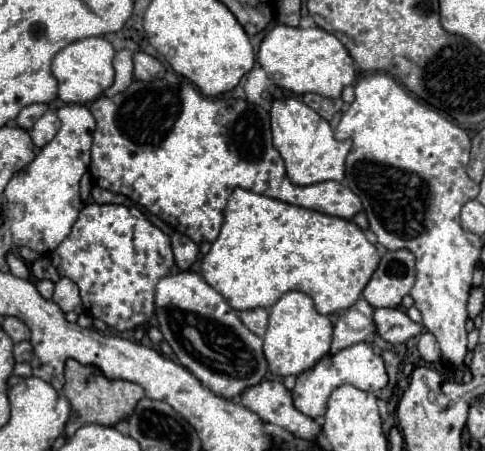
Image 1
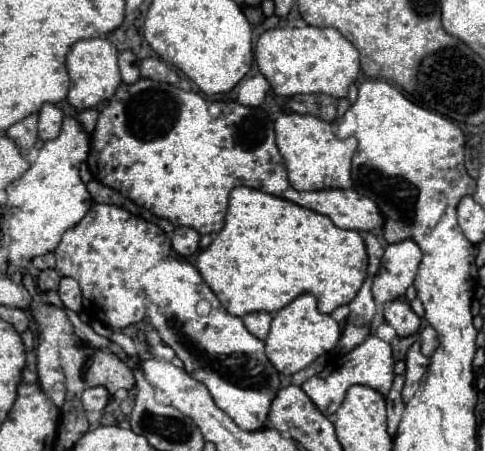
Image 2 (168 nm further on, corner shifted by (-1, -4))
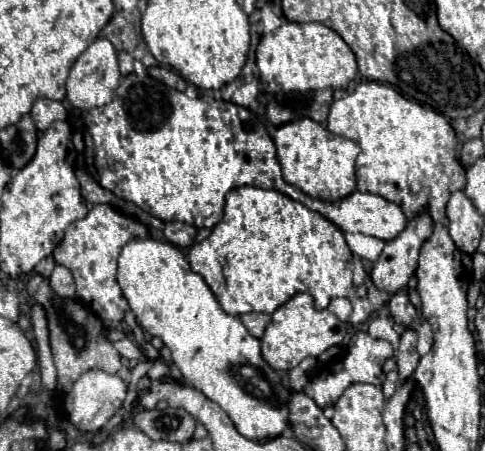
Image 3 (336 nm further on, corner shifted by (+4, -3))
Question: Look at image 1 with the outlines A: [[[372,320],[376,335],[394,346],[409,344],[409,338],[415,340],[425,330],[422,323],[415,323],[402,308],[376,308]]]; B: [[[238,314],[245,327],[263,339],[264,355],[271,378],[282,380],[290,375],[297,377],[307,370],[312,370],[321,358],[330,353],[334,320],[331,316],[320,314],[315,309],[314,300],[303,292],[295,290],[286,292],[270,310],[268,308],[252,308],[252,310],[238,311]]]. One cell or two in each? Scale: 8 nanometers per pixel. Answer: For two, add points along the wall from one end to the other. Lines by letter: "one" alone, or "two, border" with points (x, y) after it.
A: one
B: two, border (269, 310), (267, 324), (263, 338)

